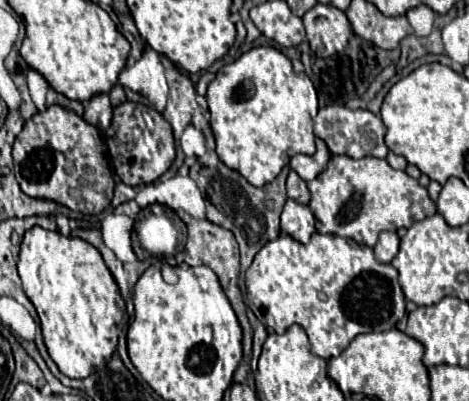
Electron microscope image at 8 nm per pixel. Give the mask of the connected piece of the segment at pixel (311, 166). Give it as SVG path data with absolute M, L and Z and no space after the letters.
M317 139L317 153L315 155L295 155L289 165L293 171L297 171L301 175L301 179L311 181L321 171L325 171L329 159L331 159L331 153L329 153L327 145L321 139Z

